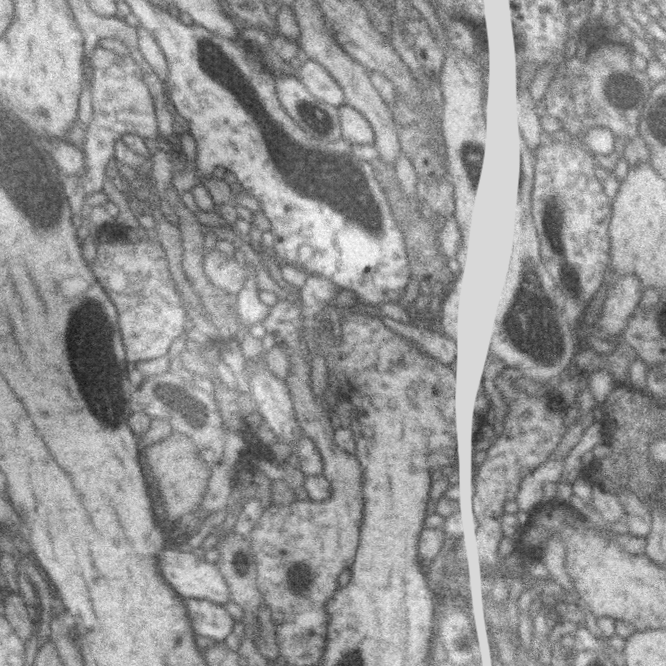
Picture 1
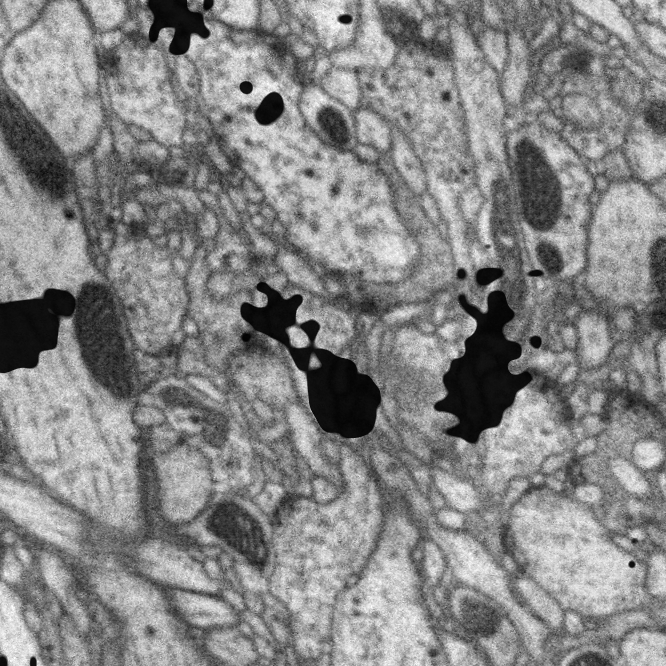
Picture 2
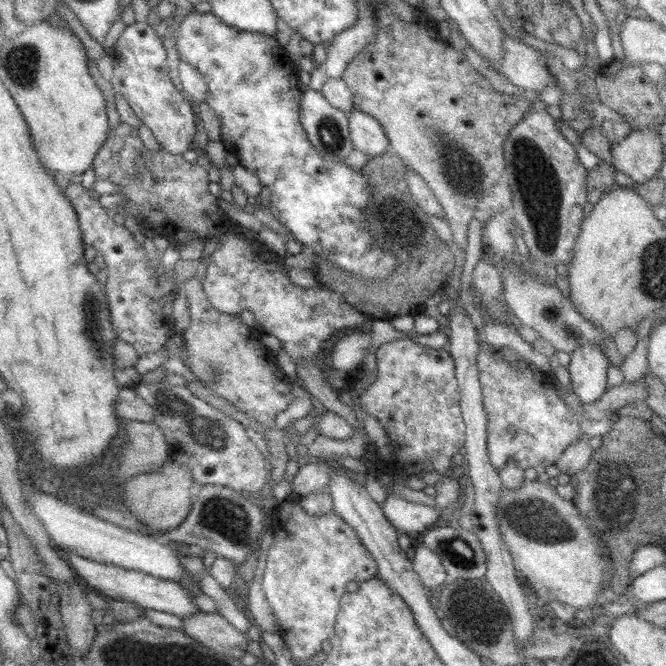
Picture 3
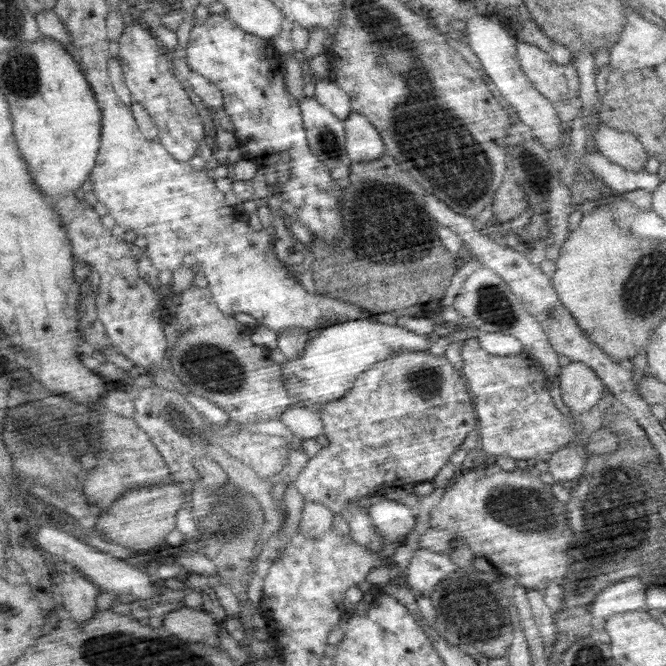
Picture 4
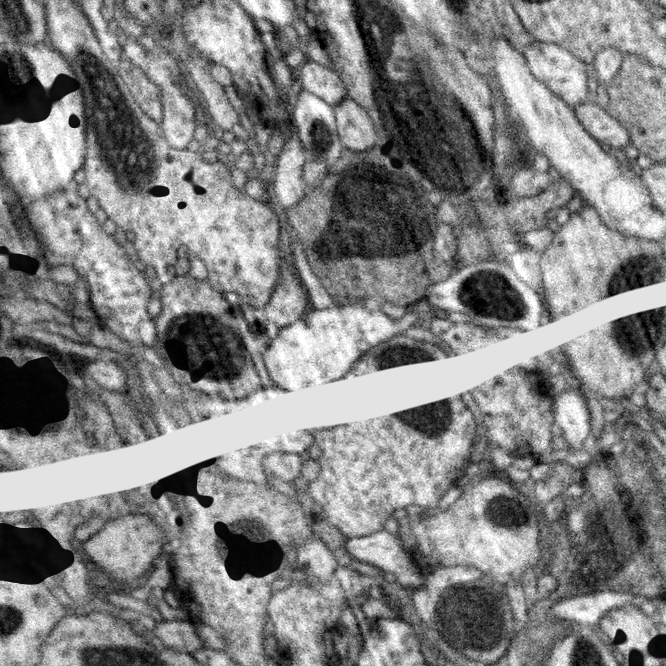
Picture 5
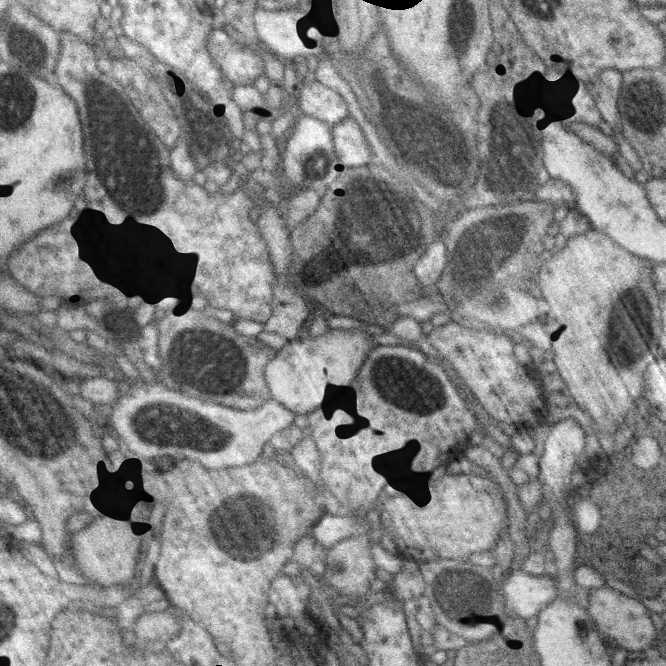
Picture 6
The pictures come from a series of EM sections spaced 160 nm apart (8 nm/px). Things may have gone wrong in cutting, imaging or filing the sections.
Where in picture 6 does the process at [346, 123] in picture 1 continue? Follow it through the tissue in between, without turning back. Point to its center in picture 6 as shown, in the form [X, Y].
[349, 144]

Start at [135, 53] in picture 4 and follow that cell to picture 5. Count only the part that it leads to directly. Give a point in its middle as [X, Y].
[178, 124]

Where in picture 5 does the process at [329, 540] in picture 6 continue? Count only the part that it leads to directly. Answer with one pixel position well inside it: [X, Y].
[381, 550]

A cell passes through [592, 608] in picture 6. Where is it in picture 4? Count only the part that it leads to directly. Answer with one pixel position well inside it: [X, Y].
[643, 641]

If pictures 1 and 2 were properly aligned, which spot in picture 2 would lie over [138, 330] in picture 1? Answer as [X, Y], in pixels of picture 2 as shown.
[153, 330]

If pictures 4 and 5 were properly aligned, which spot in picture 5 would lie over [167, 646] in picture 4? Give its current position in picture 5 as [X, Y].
[170, 657]

